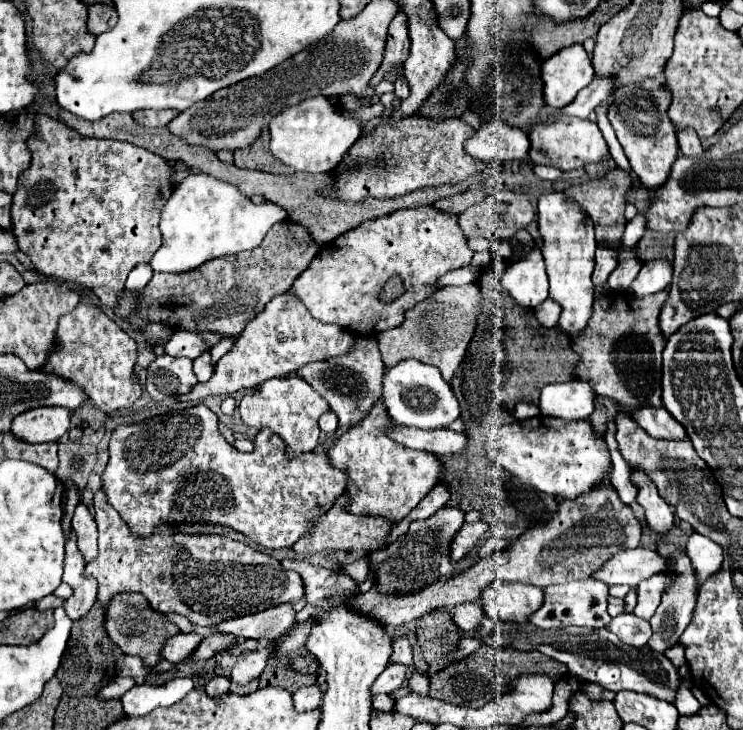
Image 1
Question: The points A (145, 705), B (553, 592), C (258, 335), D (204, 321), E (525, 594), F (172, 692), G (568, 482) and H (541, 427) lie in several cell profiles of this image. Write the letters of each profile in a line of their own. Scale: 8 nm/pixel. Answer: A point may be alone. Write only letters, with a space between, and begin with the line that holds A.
A F
B
C
D
E
G H

